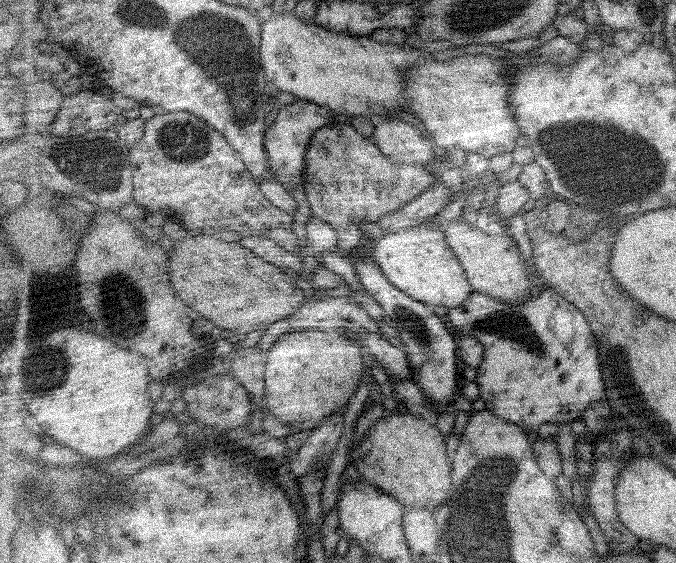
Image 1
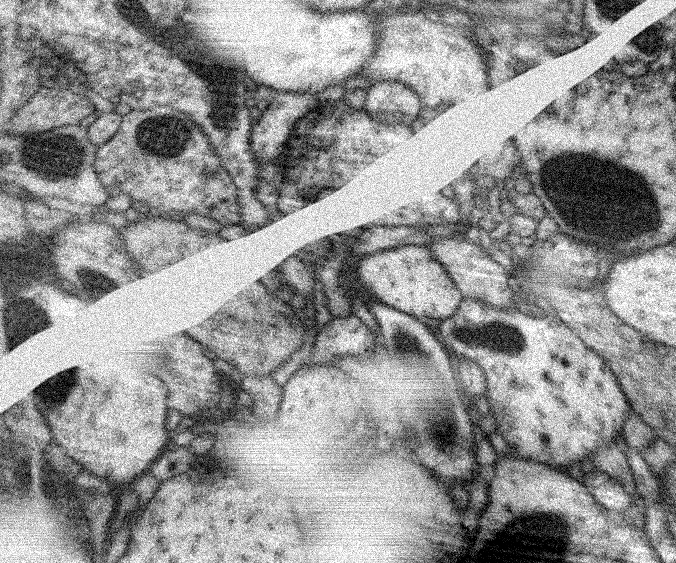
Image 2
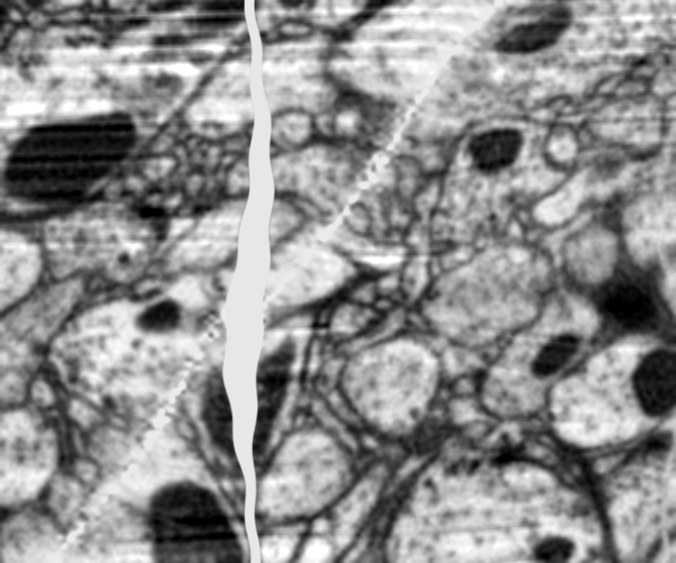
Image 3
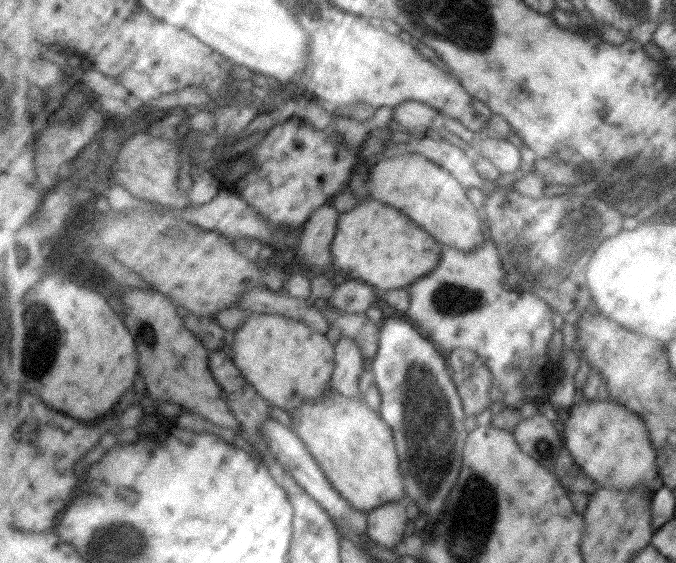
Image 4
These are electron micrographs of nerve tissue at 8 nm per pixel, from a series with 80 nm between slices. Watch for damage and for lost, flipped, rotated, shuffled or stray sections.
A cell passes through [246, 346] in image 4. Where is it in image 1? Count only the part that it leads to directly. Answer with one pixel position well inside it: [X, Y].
[313, 374]

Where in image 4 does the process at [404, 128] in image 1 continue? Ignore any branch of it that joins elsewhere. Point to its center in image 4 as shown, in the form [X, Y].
[416, 116]

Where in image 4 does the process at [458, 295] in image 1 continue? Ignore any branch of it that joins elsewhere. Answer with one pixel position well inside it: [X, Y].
[373, 242]

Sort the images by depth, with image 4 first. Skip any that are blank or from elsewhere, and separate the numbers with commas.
4, 3, 2, 1

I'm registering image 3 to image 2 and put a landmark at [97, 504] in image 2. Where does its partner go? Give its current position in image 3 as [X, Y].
[610, 471]

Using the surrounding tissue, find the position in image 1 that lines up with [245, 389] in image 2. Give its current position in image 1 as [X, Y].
[225, 344]

